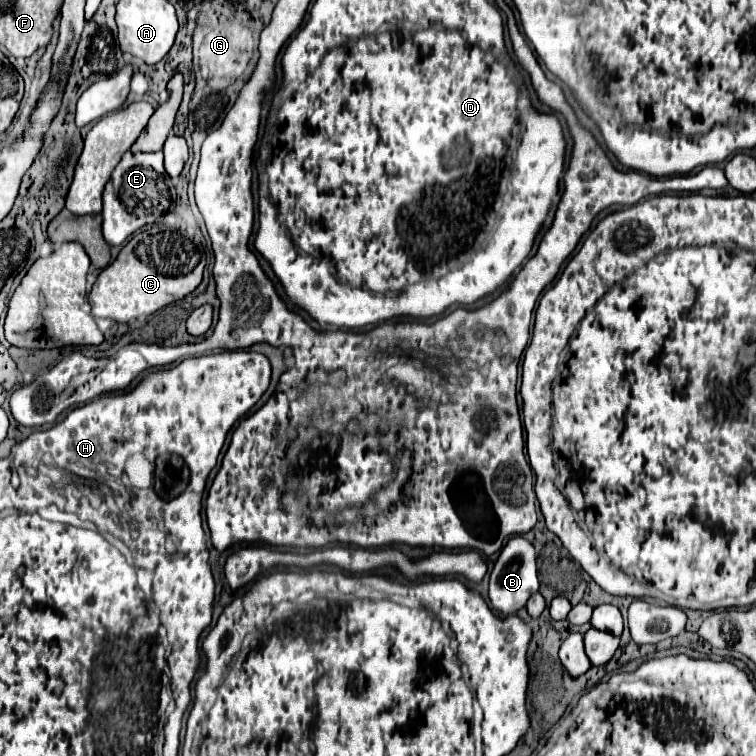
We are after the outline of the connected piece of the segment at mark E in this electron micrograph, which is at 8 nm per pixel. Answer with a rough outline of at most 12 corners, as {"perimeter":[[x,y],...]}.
{"perimeter":[[124,153],[104,189],[110,245],[170,207],[162,153]]}

